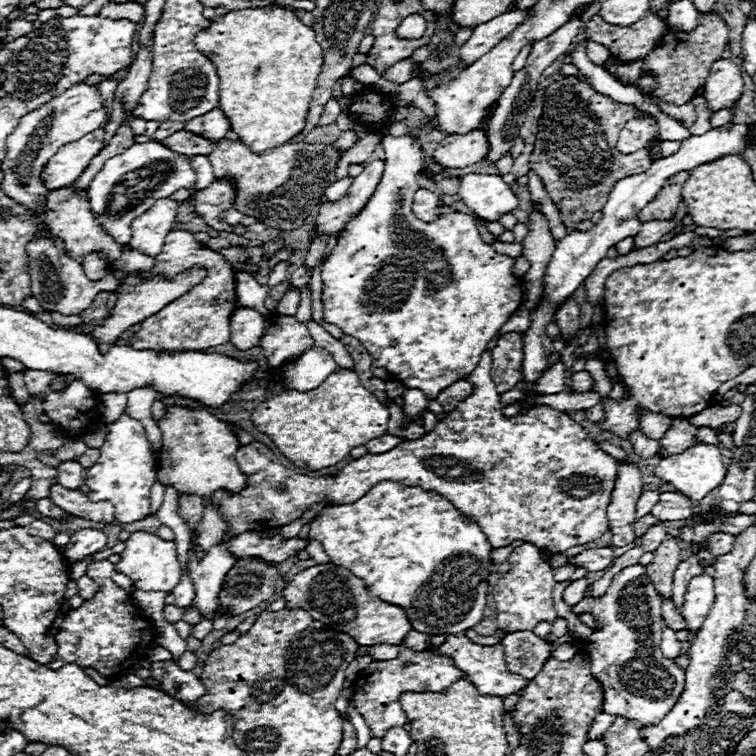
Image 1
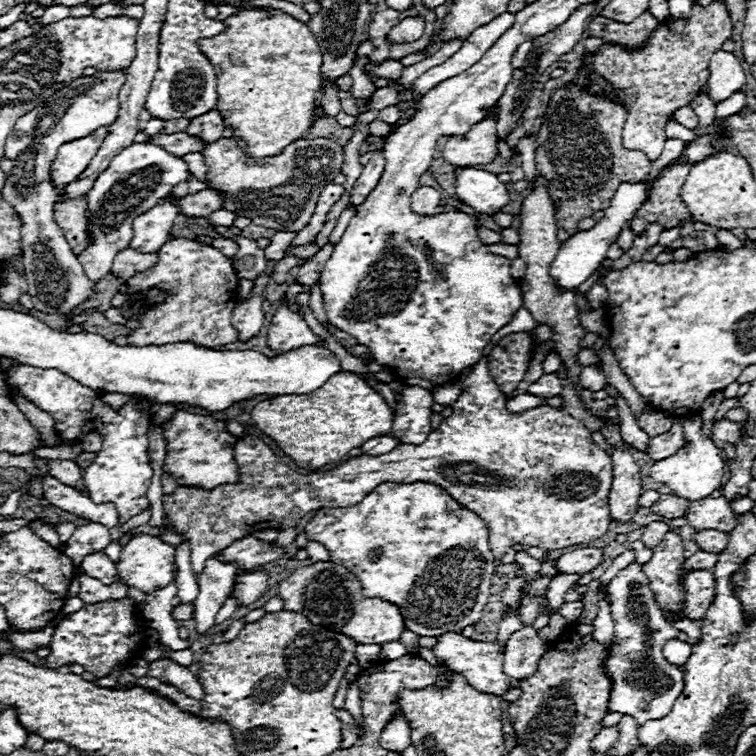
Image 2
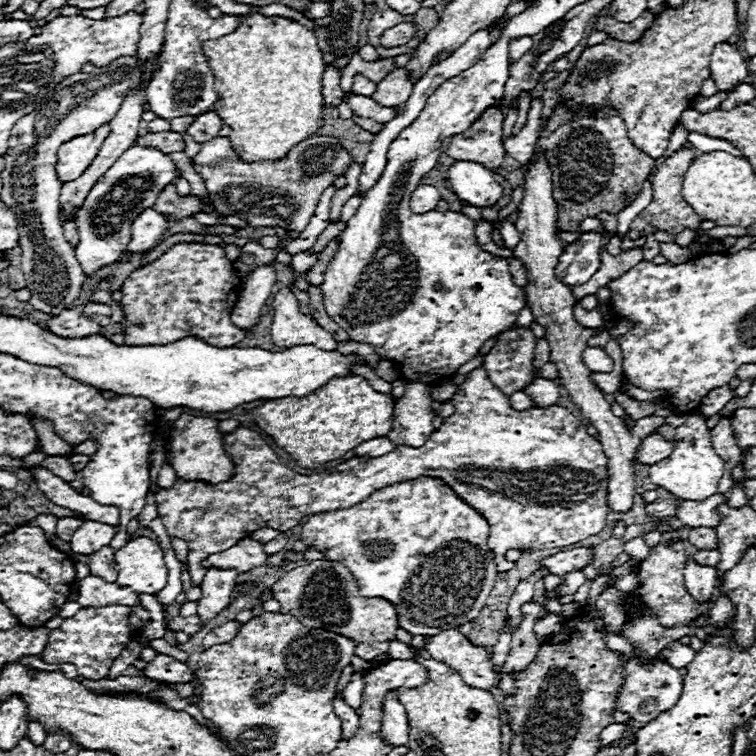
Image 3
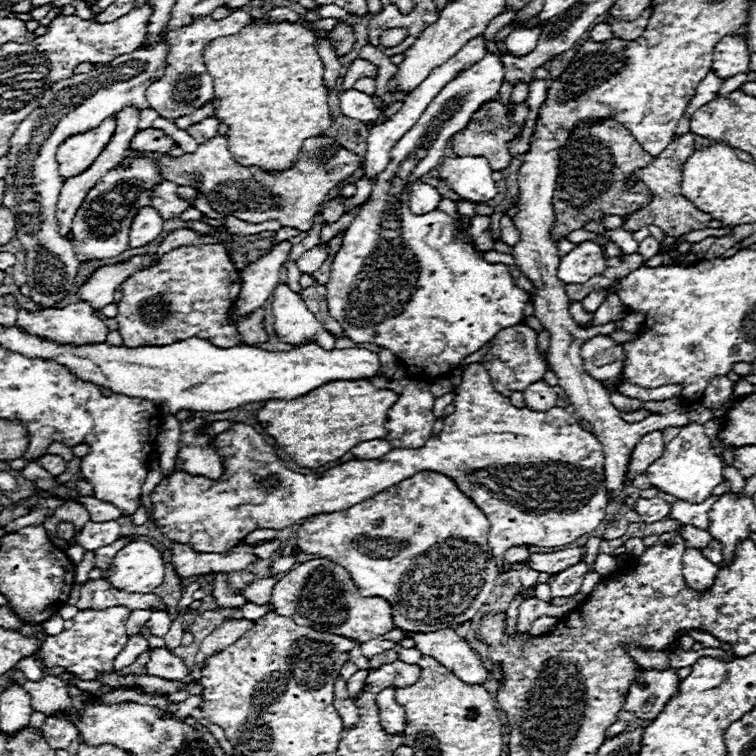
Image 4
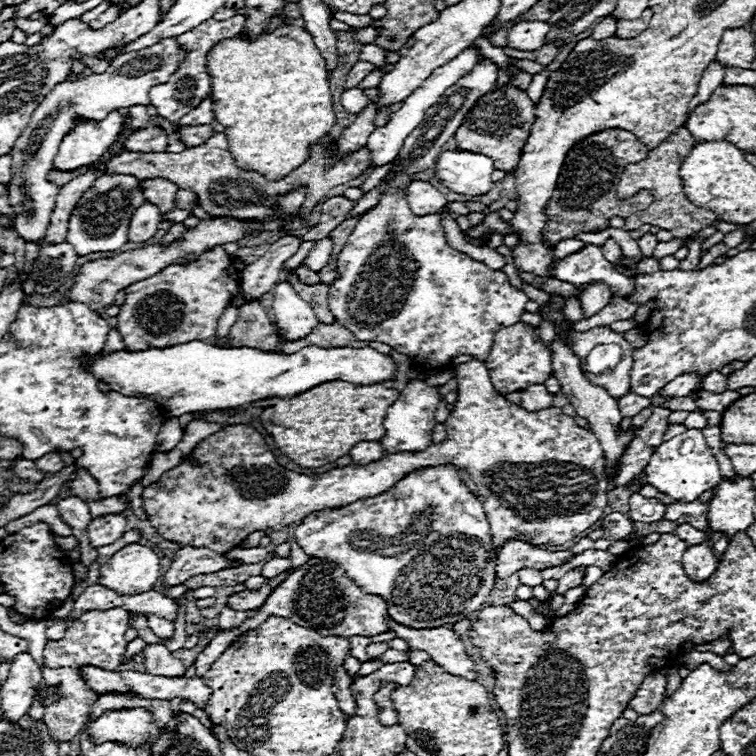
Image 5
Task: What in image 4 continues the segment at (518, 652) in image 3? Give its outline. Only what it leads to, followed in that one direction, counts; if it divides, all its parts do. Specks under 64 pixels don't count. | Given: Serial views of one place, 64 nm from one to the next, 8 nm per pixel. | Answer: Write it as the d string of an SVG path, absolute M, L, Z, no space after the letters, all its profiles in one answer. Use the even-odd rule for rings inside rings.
M570 596L570 602L564 606L555 606L538 598L524 600L518 606L518 634L530 634L530 624L542 616L553 616L562 619L578 606L578 600Z

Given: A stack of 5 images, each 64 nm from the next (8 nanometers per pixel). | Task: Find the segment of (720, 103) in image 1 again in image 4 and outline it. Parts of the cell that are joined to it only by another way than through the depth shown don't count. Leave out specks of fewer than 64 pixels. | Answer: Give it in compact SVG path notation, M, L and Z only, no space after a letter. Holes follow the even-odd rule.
M726 36L714 48L714 64L712 70L718 78L728 80L736 74L748 74L750 52L744 36Z

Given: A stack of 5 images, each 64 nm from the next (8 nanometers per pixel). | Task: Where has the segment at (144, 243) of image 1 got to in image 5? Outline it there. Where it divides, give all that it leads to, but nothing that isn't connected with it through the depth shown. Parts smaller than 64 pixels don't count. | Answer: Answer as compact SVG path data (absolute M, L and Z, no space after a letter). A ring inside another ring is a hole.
M144 204L142 208L136 208L130 228L128 228L128 240L130 242L146 242L150 240L162 222L162 214L154 204Z

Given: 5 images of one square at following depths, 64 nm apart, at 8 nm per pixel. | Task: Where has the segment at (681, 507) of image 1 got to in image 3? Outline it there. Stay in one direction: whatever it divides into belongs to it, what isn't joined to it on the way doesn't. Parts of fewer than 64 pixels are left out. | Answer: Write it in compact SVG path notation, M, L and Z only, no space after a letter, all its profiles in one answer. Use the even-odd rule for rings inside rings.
M674 498L674 500L656 500L652 504L646 504L646 512L650 516L658 516L658 518L666 518L666 516L676 516L676 508L678 504L682 504L682 500Z

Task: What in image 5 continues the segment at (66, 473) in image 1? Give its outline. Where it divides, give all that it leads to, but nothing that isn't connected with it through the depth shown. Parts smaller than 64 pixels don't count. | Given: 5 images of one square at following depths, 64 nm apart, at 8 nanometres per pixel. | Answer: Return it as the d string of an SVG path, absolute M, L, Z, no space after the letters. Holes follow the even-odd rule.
M58 452L46 454L46 456L38 458L38 460L34 460L34 464L36 464L36 468L38 468L38 470L42 470L42 472L50 472L50 474L60 472L60 470L66 466L66 464L62 462L62 458L60 458L60 454L58 454Z

